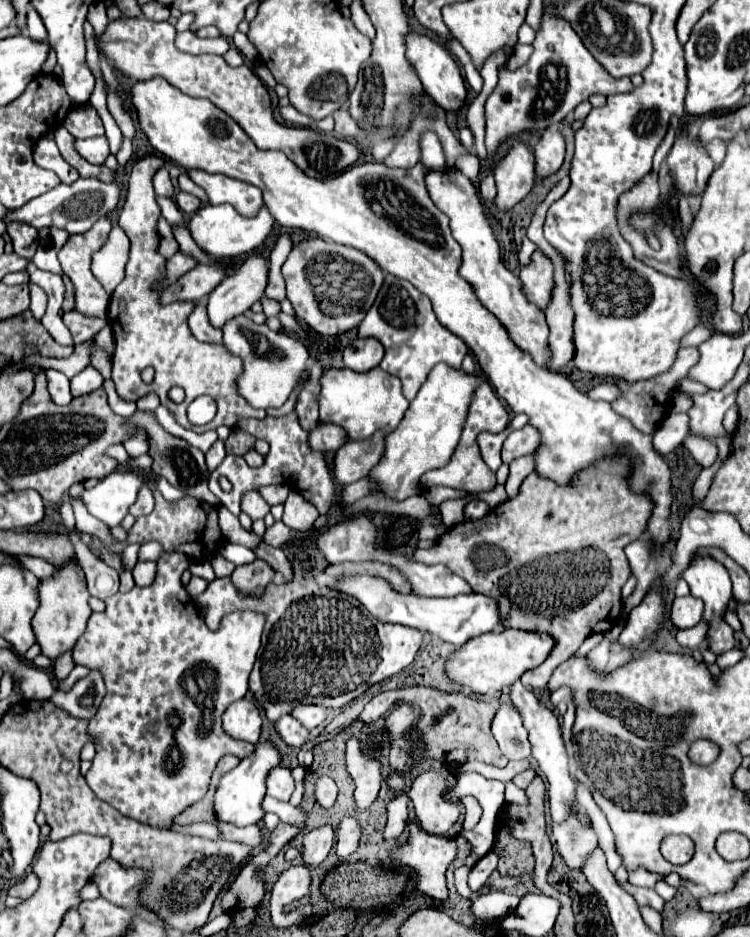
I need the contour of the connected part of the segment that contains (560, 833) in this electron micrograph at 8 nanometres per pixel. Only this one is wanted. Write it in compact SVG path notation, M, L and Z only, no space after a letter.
M570 817L562 825L552 825L552 837L558 845L560 855L564 857L570 869L580 869L584 857L596 847L596 835L592 827L584 829L574 817Z

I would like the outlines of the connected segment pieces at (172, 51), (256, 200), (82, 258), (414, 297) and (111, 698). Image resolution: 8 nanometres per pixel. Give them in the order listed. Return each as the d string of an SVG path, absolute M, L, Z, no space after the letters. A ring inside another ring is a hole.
M122 17L108 25L106 33L100 39L96 39L96 45L104 49L106 57L114 63L118 71L122 71L126 77L134 81L140 81L140 79L146 81L160 75L170 85L182 89L182 93L190 97L210 99L216 107L220 107L244 129L244 133L256 143L256 147L282 151L308 177L326 179L326 177L342 173L344 169L348 169L350 165L358 161L360 153L348 141L336 139L334 135L314 131L308 127L280 125L272 115L270 93L266 85L254 75L254 71L248 65L240 65L234 69L218 55L196 57L196 55L180 53L174 47L174 37L176 37L176 29L168 21L156 23L146 17L140 17L140 19Z
M188 169L186 175L206 191L210 205L222 205L222 203L230 203L238 213L246 215L246 217L254 217L260 207L264 205L262 201L262 193L258 187L238 181L238 179L230 179L226 175L212 175L200 169Z
M100 217L100 221L96 221L96 225L88 233L84 233L84 235L72 235L68 239L68 243L64 245L64 249L60 249L60 253L58 253L58 261L62 265L62 271L74 283L74 301L76 301L74 309L80 311L82 315L88 315L88 317L100 317L100 319L108 317L110 295L100 285L100 281L96 281L96 277L94 277L94 273L90 269L90 263L92 263L92 255L96 251L100 251L102 245L108 241L110 229L112 229L112 219L110 217Z
M394 275L384 277L384 285L374 305L358 325L358 337L374 337L384 345L386 355L380 367L402 381L404 397L408 401L416 397L418 389L424 385L430 369L436 363L444 361L452 367L460 367L464 355L468 353L466 343L438 323L428 297L424 297L410 281L398 279Z
M164 553L158 559L154 583L106 599L106 611L90 615L86 631L74 645L76 665L104 671L108 689L88 725L98 743L86 781L96 797L120 797L120 813L158 829L170 829L174 817L206 795L210 777L224 755L244 759L254 749L252 743L236 741L222 729L222 713L232 701L238 701L248 693L248 677L260 649L264 615L254 611L234 611L220 621L216 631L210 631L182 585L180 571L186 571L188 565L190 559L184 553ZM150 721L160 723L160 729L154 735L148 733Z

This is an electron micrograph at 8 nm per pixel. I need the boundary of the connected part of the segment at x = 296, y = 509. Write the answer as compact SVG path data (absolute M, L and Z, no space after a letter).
M290 493L288 495L288 499L284 503L284 517L282 517L282 521L290 529L304 533L304 531L312 529L312 525L316 523L318 517L320 515L318 515L316 507L312 503L308 503L308 501L304 501L300 497L300 493Z

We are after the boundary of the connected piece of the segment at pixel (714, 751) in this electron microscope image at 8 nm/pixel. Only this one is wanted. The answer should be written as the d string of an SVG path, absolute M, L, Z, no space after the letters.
M696 741L692 747L690 747L690 759L700 763L700 765L708 765L716 759L718 755L718 747L710 741Z

